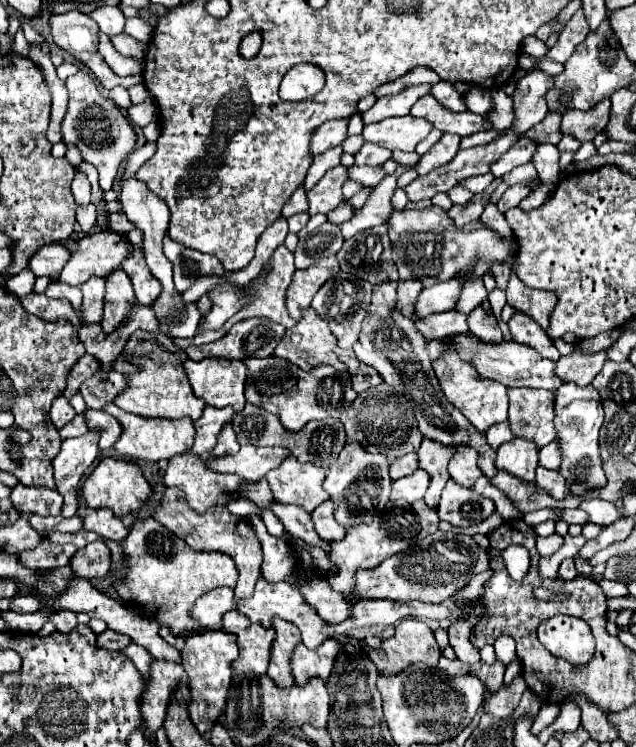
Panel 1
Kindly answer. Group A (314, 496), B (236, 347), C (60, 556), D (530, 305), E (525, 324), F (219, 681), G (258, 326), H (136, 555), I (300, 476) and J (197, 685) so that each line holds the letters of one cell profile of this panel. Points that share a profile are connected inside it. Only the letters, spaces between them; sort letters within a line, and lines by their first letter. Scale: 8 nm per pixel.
A I
B G
C
D
E
F J
H

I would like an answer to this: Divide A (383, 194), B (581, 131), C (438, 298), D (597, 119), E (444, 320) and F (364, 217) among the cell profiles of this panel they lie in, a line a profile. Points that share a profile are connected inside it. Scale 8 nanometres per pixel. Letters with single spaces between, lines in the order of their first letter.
A F
B D
C
E

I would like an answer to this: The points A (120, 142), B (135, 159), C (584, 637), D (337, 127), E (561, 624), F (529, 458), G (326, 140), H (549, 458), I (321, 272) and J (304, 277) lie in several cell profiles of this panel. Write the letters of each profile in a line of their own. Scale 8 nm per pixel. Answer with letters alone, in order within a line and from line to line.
A
B
C E
D G
F
H
I J

